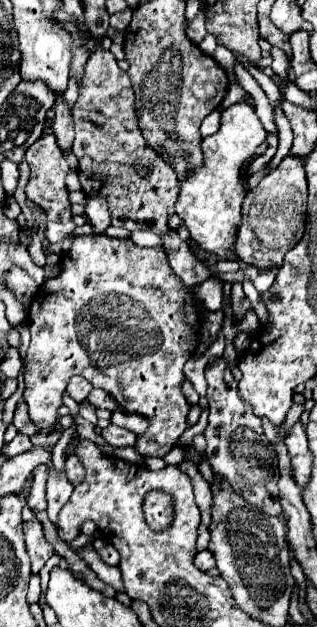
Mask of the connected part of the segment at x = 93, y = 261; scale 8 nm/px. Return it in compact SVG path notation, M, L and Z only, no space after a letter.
M77 236L73 240L73 246L67 254L63 254L61 258L61 274L57 278L51 278L47 280L35 294L33 302L31 302L31 308L29 308L29 316L27 316L27 322L29 322L29 330L31 330L31 344L29 344L29 350L23 358L25 362L25 402L29 406L29 418L33 420L33 424L37 428L49 428L57 422L57 410L59 406L63 406L61 402L61 394L67 386L67 380L75 374L81 374L85 376L87 380L93 380L93 386L99 386L99 388L105 388L107 394L111 394L119 406L125 410L125 412L131 412L131 414L141 414L143 418L147 418L149 422L149 428L137 436L137 442L135 442L135 450L141 454L141 456L157 456L157 458L163 458L167 452L171 452L171 448L177 444L177 438L185 432L187 428L187 400L185 396L181 394L181 384L185 380L185 374L183 374L183 364L189 360L189 356L193 356L195 348L197 348L197 330L201 326L201 318L199 318L199 312L197 312L197 298L199 298L199 304L203 304L203 308L207 310L219 310L221 308L221 300L223 300L223 284L215 278L209 278L201 284L197 284L197 290L195 288L187 288L181 278L171 270L171 266L167 264L167 256L163 252L163 248L139 248L137 244L133 244L131 240L119 240L119 238L109 238L109 236Z

